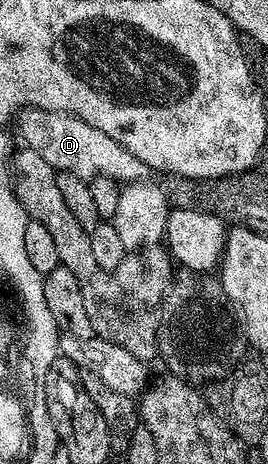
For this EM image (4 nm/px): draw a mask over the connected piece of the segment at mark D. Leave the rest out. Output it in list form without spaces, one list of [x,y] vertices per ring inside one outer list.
[[[42,107],[24,108],[16,118],[24,146],[53,167],[55,171],[65,171],[90,180],[96,175],[105,175],[128,185],[142,182],[149,173],[145,163],[139,161],[129,150],[108,137],[101,129],[87,125],[81,118],[57,110],[43,110]]]

